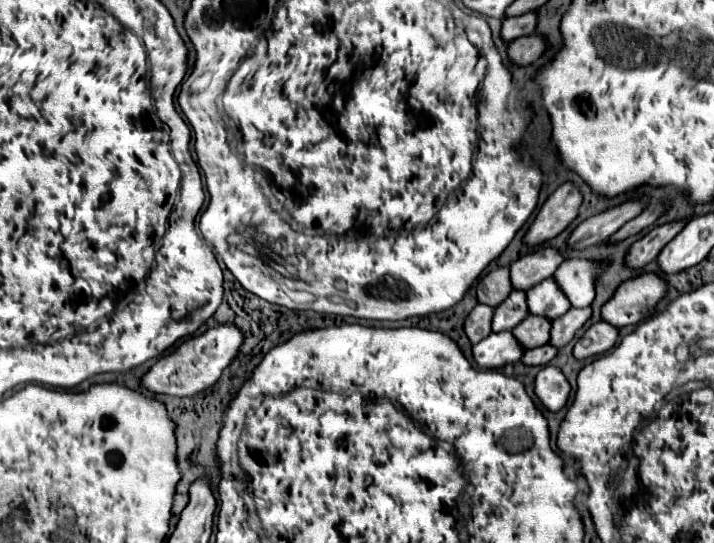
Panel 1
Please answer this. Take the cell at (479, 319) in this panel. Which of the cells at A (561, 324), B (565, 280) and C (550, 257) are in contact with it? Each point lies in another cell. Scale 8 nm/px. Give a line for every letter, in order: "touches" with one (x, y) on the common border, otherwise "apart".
A: apart
B: apart
C: apart

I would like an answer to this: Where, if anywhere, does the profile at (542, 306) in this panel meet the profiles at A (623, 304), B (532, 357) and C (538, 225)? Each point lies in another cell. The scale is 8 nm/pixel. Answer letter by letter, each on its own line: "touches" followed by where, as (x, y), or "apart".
A: apart
B: apart
C: apart

